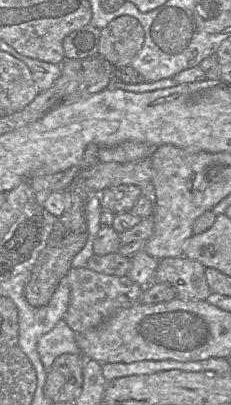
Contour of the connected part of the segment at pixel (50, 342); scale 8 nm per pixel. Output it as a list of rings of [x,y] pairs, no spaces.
[[[64,320],[59,321],[51,331],[39,339],[37,351],[46,370],[51,369],[54,360],[62,354],[83,356],[76,344],[76,333]]]

